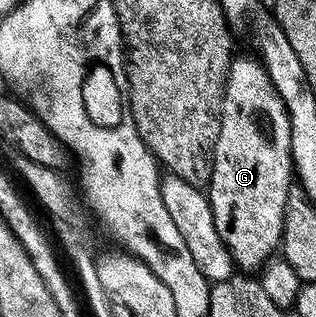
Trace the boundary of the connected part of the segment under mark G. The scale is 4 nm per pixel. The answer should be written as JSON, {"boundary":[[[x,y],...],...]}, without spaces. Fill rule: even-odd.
{"boundary":[[[233,59],[224,87],[218,142],[212,150],[212,176],[206,185],[206,195],[214,214],[214,226],[218,226],[218,234],[222,242],[226,242],[237,269],[248,274],[255,273],[277,255],[288,189],[293,184],[290,118],[286,106],[259,59]]]}

